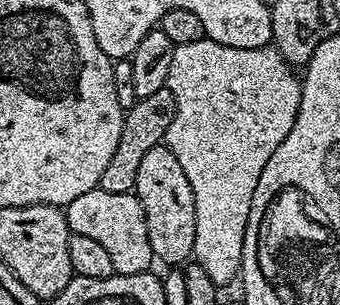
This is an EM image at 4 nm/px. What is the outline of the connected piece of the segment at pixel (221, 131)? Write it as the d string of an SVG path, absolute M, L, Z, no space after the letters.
M205 38L175 46L165 87L172 97L176 97L176 117L172 117L172 125L168 125L164 146L176 153L176 161L180 161L196 201L193 262L207 270L208 277L212 277L216 284L225 285L233 279L235 282L242 270L244 233L252 209L252 197L256 193L256 181L260 181L268 157L276 153L280 141L288 137L296 121L302 97L301 78L273 45L260 49L236 49Z

